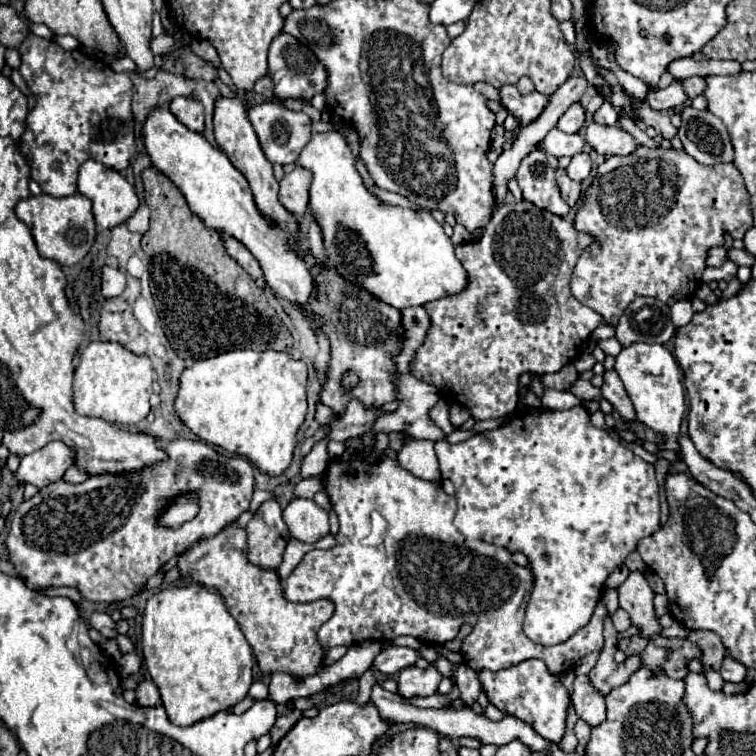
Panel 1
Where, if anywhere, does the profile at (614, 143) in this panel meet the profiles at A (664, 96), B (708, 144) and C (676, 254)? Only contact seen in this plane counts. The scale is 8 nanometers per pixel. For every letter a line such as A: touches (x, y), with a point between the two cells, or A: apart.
A: apart
B: apart
C: touches (623, 155)

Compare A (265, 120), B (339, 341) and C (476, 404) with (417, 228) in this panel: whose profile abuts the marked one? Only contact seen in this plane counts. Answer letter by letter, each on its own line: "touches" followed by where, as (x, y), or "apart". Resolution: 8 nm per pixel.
A: touches (303, 147)
B: touches (363, 289)
C: touches (462, 289)

